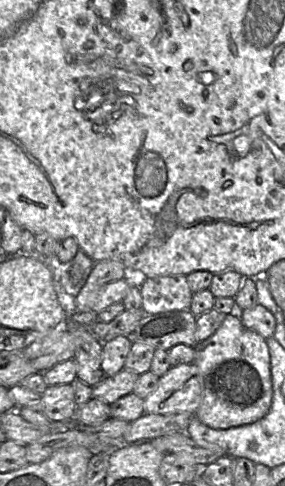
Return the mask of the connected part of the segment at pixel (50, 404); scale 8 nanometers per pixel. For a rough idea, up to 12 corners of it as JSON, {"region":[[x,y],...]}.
{"region":[[72,384],[47,386],[42,413],[51,422],[74,422]]}

